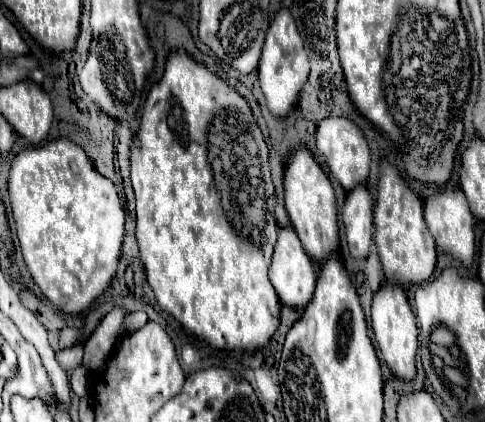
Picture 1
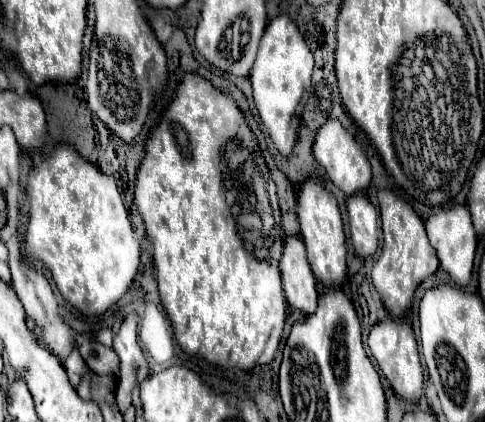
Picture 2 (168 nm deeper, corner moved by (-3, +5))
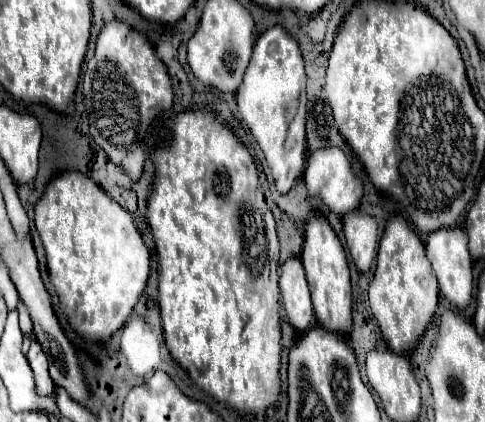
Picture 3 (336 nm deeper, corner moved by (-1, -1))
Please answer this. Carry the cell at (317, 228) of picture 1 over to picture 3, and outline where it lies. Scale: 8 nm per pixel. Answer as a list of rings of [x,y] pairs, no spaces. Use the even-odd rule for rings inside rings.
[[[310,213],[306,227],[304,227],[304,249],[302,249],[302,265],[306,269],[306,279],[312,291],[312,303],[316,321],[326,327],[328,331],[336,333],[350,333],[352,327],[352,285],[350,285],[350,271],[344,247],[328,223],[324,215]]]

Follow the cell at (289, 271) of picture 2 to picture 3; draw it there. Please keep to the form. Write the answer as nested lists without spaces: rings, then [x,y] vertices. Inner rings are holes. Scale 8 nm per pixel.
[[[292,257],[282,265],[280,293],[288,321],[298,331],[306,331],[314,323],[314,307],[310,301],[310,289],[304,277],[300,257]]]

